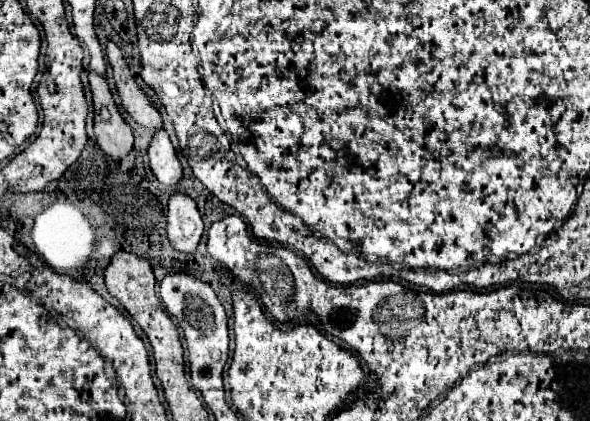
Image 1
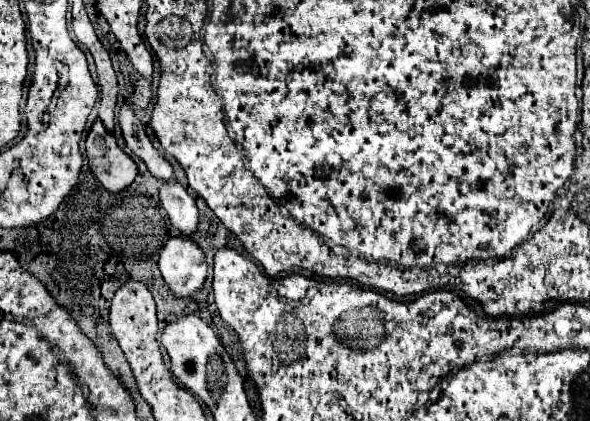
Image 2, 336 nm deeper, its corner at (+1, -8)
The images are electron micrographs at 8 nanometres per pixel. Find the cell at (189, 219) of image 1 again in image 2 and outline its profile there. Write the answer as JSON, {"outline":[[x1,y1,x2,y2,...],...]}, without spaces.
{"outline":[[173,236,159,254,159,270,177,298,199,290,207,278,207,260,199,244,185,236]]}

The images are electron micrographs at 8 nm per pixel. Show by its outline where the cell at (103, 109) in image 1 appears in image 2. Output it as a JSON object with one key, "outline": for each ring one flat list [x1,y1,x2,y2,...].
{"outline":[[99,118,89,130,85,148,91,172,109,192,121,192,137,176,137,166,133,158,117,146,115,136,107,132]]}

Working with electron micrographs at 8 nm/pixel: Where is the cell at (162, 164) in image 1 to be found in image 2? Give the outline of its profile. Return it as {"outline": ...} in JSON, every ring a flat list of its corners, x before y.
{"outline":[[165,182,159,188,159,198,171,224,189,236,197,228,199,220,195,200,189,196,189,192,179,182]]}

